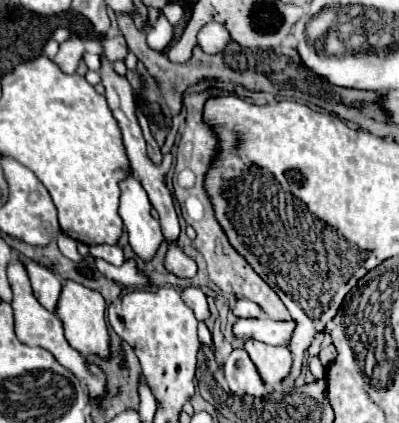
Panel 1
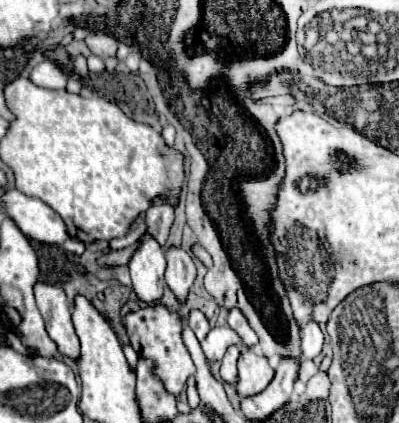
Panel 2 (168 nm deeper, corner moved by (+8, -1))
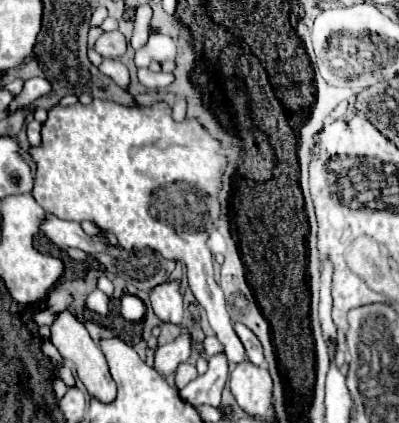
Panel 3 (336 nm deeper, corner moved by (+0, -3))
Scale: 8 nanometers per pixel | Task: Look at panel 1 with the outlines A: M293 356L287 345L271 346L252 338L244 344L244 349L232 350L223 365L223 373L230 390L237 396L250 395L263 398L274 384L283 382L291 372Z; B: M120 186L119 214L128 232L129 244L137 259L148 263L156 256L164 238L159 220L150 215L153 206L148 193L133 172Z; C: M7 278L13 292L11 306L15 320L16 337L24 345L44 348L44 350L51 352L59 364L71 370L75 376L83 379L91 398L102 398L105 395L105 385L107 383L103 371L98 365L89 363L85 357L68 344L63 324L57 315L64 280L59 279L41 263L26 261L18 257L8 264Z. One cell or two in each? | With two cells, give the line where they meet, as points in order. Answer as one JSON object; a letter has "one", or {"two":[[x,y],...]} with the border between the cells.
{"A":{"two":[[242,349],[247,353],[247,356],[255,366],[260,380],[269,390]]},"B":"one","C":{"two":[[25,260],[25,269],[35,298],[46,309],[56,313]]}}

